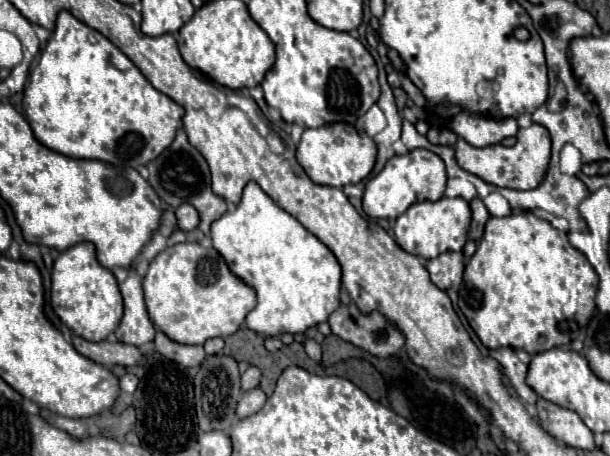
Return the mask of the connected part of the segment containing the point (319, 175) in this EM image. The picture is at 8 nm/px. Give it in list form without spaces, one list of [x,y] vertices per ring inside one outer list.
[[[330,123],[316,129],[306,129],[302,133],[296,159],[314,183],[344,187],[368,177],[376,161],[376,143],[372,137],[368,137],[364,131],[358,131],[350,123]]]

